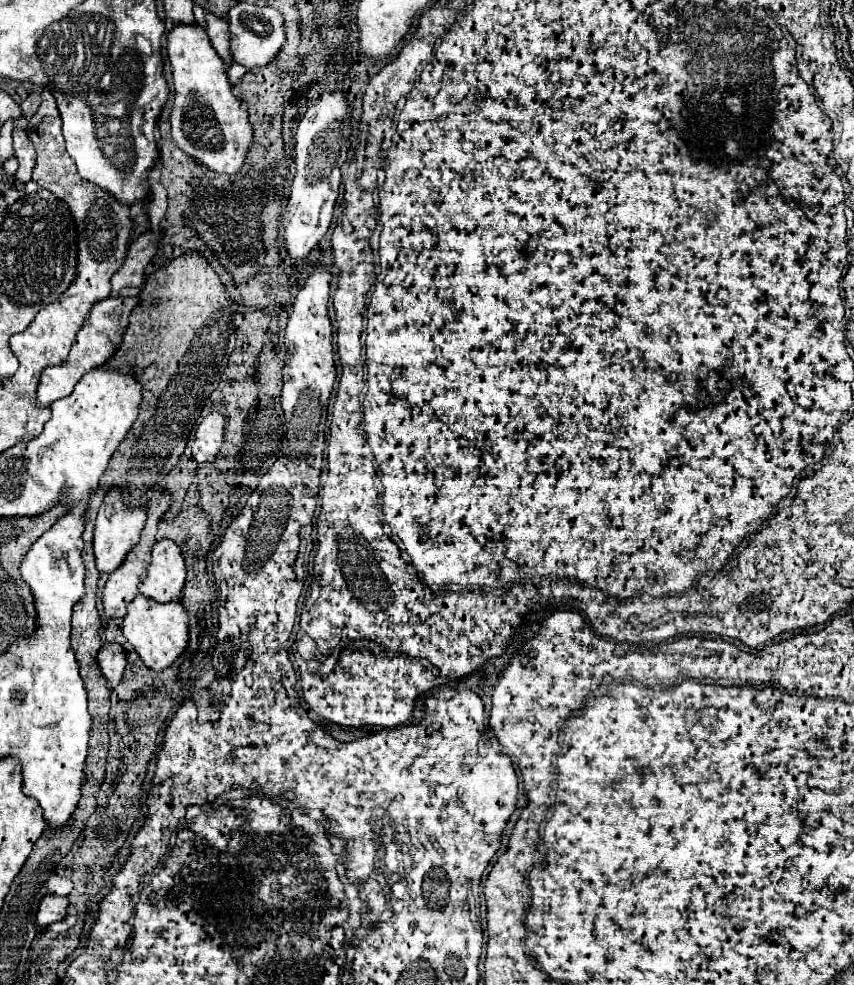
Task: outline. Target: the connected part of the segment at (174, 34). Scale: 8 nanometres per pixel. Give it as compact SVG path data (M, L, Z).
M175 26L169 32L167 54L173 68L175 102L171 112L171 136L179 150L199 160L217 174L237 174L253 142L247 110L233 96L223 60L215 54L207 32L201 26Z

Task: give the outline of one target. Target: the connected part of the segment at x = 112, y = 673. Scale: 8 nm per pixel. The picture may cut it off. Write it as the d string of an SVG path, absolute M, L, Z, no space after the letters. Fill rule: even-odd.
M107 644L107 646L103 646L101 652L99 652L99 666L101 666L103 676L109 682L109 688L113 690L119 684L121 674L123 674L123 670L127 666L125 650L121 648L121 644Z

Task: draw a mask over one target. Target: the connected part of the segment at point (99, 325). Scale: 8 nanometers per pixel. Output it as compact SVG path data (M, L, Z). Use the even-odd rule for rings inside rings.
M113 296L113 298L101 300L101 302L97 302L93 306L91 316L87 318L83 330L77 334L77 338L73 342L69 358L61 366L49 366L49 368L43 370L41 382L39 382L39 388L37 388L41 406L49 406L51 402L55 402L59 398L69 396L71 390L75 388L75 384L79 382L79 378L87 370L101 366L103 362L107 362L113 356L113 352L121 346L123 334L125 334L125 330L129 326L129 316L131 316L131 312L133 312L133 308L137 304L139 304L139 298L119 298L119 296Z

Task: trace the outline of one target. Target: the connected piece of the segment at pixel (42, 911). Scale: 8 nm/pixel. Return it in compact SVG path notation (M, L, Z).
M45 896L39 904L39 912L37 912L37 924L39 926L49 926L53 922L59 922L67 916L67 908L69 908L69 898L65 896Z

